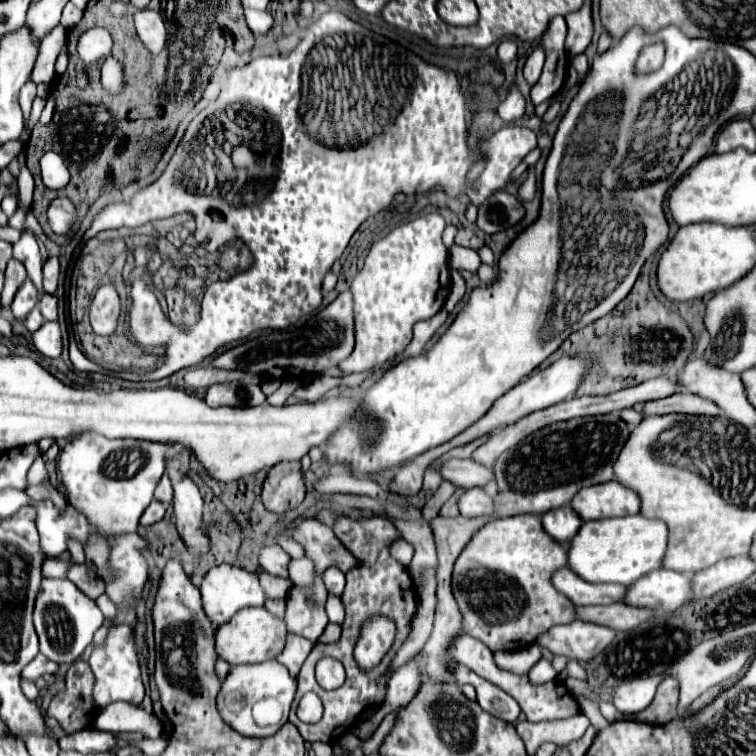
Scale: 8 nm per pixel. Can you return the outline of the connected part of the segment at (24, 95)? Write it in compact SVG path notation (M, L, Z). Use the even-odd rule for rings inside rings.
M28 81L22 91L20 91L20 107L24 111L24 125L28 127L28 119L30 119L30 109L32 109L32 101L36 97L36 83Z

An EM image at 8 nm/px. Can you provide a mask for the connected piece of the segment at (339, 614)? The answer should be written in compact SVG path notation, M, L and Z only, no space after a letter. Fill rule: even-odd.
M328 593L328 601L326 601L326 613L329 622L342 624L345 618L344 605L342 605L342 599Z

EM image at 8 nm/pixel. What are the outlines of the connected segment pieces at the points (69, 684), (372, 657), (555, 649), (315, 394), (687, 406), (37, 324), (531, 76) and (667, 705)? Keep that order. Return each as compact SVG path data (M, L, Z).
M76 661L66 671L66 687L62 693L54 695L48 715L54 717L60 727L74 735L86 727L94 727L94 715L98 707L92 699L94 673L86 661Z
M372 617L364 623L360 639L354 649L354 657L360 667L368 669L380 663L384 653L390 649L390 643L394 641L396 627L386 617Z
M572 621L568 625L550 627L536 639L536 643L554 655L564 655L576 661L590 661L610 645L614 635L616 631L610 627Z
M322 375L318 379L314 379L310 385L304 385L304 387L298 387L294 397L298 397L300 401L318 401L322 399L332 387L340 385L340 381L336 377L328 377L328 375Z
M678 393L678 395L670 395L658 401L646 401L642 407L642 417L650 417L650 415L668 415L668 413L684 413L684 415L718 415L718 407L706 399L702 399L698 395L698 399L694 399L694 393Z
M34 307L32 309L32 313L28 315L28 319L24 321L24 327L28 329L28 331L38 331L40 327L42 327L42 323L44 323L44 319L42 319L42 313L40 313L40 309L38 307Z
M532 55L530 57L530 61L526 63L526 69L524 69L524 75L526 75L528 83L534 83L540 77L542 65L544 65L544 55Z
M666 679L660 683L654 701L646 707L646 711L640 711L634 715L634 719L638 721L646 721L646 723L666 723L672 719L672 709L676 709L678 705L678 693L674 687L674 679Z

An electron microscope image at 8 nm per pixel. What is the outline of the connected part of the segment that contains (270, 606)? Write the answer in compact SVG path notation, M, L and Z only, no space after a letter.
M268 599L265 603L265 608L274 615L278 615L279 618L284 618L286 610L285 599Z

